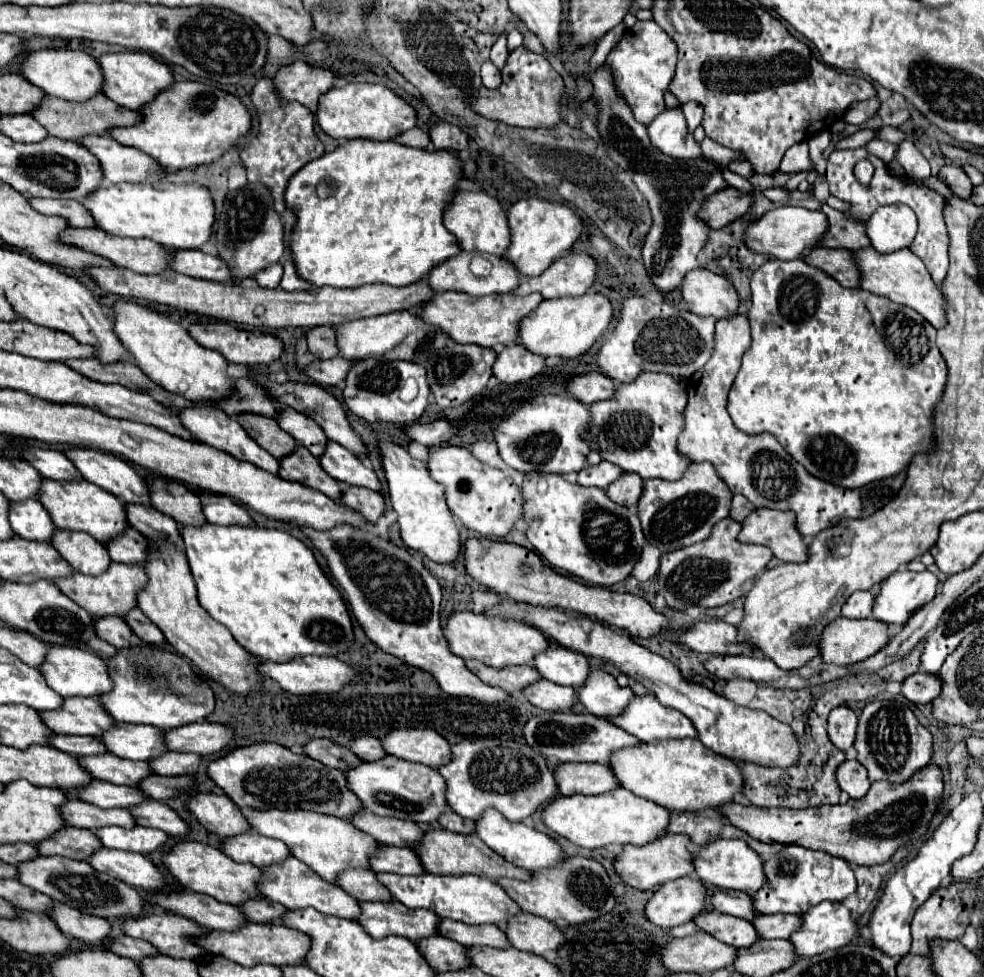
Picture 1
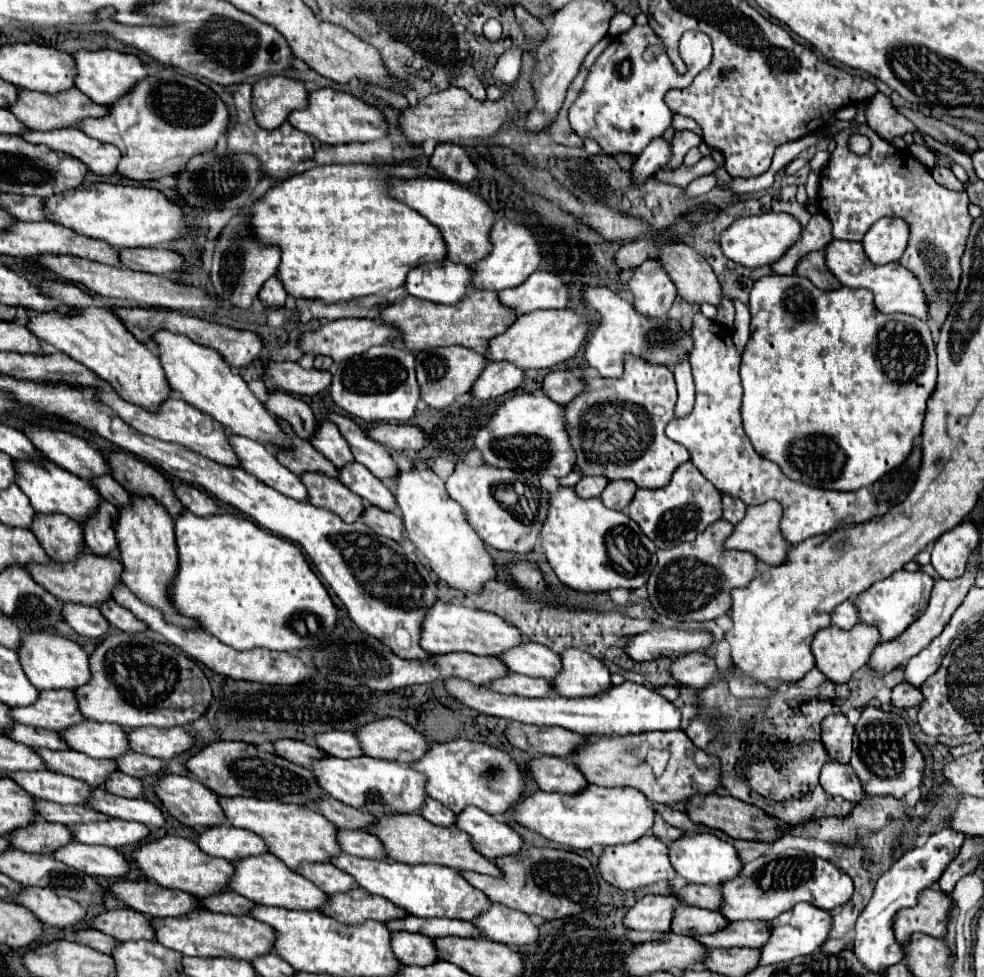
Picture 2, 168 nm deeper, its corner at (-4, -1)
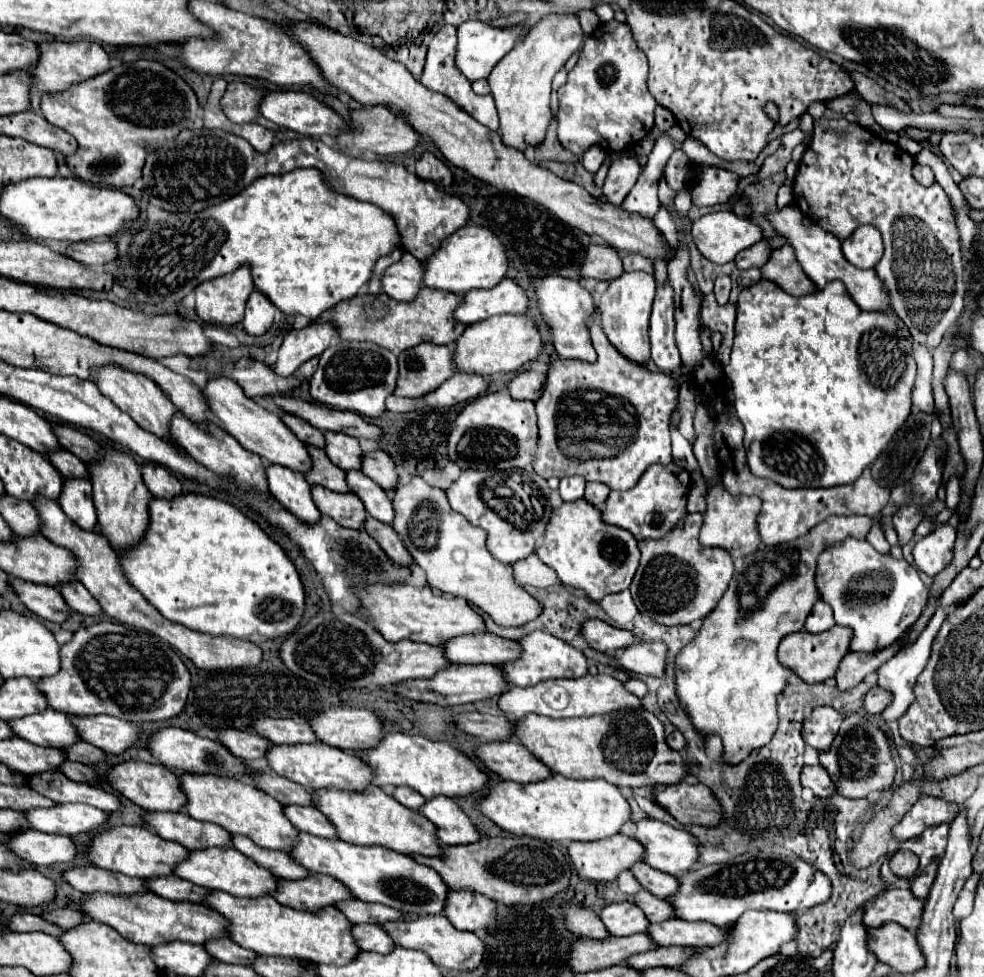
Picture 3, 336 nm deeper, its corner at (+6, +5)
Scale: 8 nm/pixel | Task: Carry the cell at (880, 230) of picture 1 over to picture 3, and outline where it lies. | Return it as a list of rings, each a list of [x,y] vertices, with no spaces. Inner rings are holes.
[[[859,226],[843,244],[843,256],[857,268],[869,270],[873,268],[883,254],[881,234],[873,226]]]

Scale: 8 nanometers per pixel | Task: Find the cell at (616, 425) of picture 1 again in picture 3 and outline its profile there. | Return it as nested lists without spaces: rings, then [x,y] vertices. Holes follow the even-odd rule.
[[[589,320],[589,336],[597,352],[595,362],[563,358],[549,362],[543,392],[535,400],[539,442],[533,470],[543,478],[579,474],[611,490],[629,490],[651,464],[671,462],[669,416],[679,384],[671,376],[649,372],[621,356],[595,320]]]

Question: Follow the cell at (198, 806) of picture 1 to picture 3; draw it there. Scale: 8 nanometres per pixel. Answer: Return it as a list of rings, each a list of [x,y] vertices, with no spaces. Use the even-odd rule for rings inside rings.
[[[141,760],[119,762],[119,764],[115,764],[113,768],[107,770],[105,778],[107,778],[107,782],[113,790],[117,790],[121,796],[125,796],[133,804],[141,806],[143,810],[149,810],[149,812],[151,810],[181,812],[183,806],[185,806],[185,794],[179,788],[177,776],[161,764],[149,764],[149,762],[141,762]]]

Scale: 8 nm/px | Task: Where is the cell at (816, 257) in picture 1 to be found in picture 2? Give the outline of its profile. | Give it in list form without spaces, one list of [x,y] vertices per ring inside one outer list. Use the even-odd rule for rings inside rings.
[[[823,250],[819,252],[811,252],[807,254],[799,266],[797,266],[797,276],[805,276],[809,278],[817,288],[821,290],[837,290],[841,288],[839,280],[835,280],[835,276],[831,276],[831,272],[827,272],[827,264],[825,264],[825,256]]]

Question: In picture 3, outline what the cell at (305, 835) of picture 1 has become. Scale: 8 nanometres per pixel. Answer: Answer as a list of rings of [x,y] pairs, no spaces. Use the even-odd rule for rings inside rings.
[[[181,774],[179,776],[181,790],[187,796],[185,810],[191,818],[201,822],[213,822],[227,832],[243,834],[251,838],[257,846],[269,850],[289,850],[297,840],[297,830],[289,824],[285,814],[281,812],[283,806],[265,794],[263,790],[255,788],[249,782],[237,778],[211,778],[211,774]]]

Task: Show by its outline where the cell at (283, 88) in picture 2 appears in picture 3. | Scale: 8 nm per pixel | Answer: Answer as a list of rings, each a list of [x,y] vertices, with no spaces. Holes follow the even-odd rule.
[[[231,82],[221,98],[221,108],[231,122],[237,124],[255,122],[255,118],[259,116],[261,98],[263,98],[261,90],[251,88],[245,82]]]

